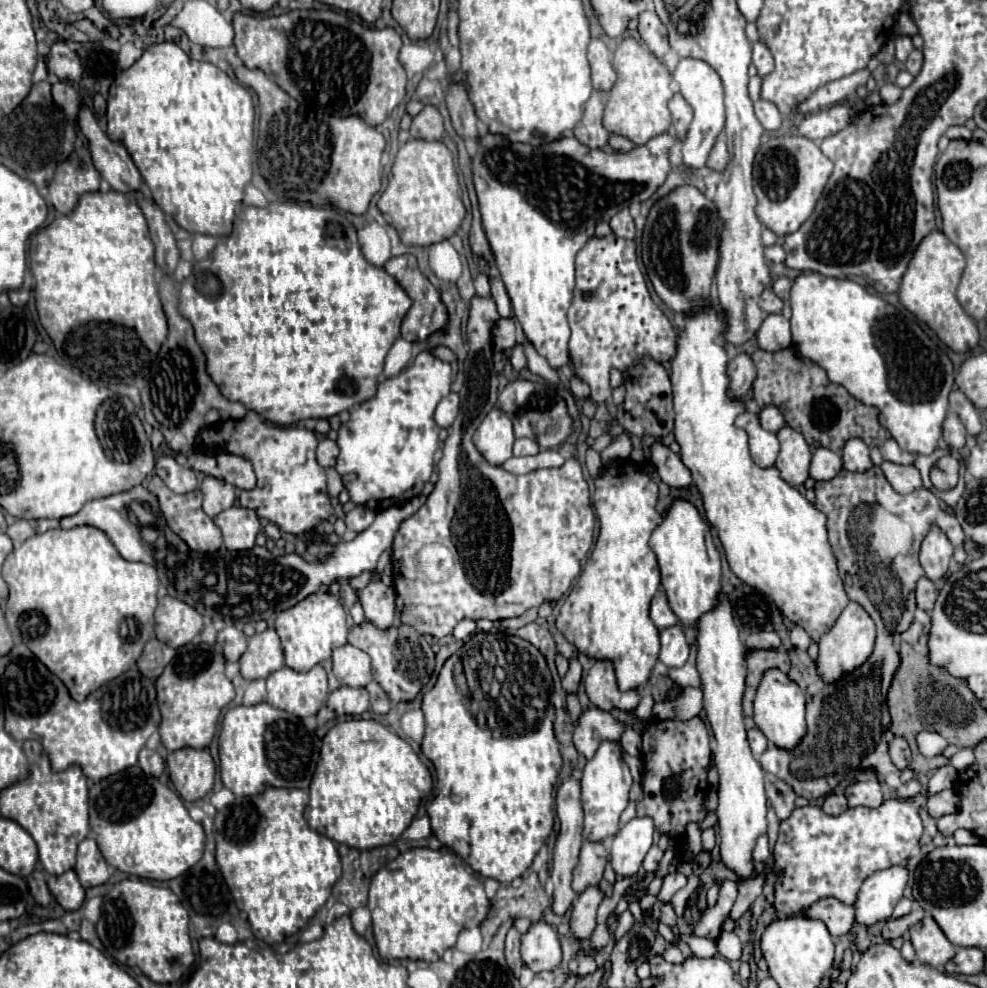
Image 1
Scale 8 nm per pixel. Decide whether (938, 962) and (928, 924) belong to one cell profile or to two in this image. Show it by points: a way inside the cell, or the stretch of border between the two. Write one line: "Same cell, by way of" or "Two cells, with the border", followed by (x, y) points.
Same cell, by way of (944, 953)

